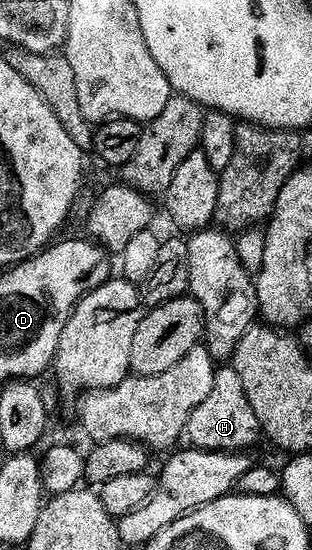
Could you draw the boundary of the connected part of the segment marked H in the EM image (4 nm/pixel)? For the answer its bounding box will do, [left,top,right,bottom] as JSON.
[185,366,263,454]

